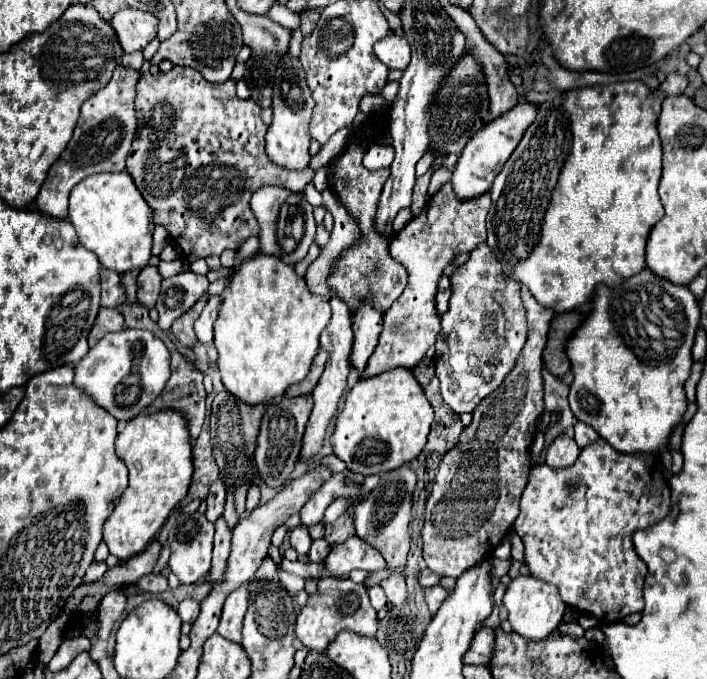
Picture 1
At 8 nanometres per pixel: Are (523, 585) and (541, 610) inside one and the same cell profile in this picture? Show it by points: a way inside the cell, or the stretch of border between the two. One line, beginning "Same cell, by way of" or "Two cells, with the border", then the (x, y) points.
Same cell, by way of (527, 592), (537, 611)

